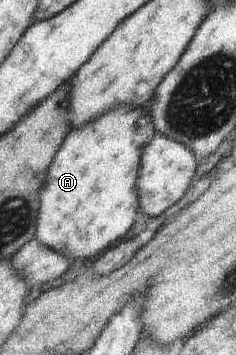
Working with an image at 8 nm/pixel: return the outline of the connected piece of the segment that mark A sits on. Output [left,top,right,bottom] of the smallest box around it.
[34,107,155,260]

